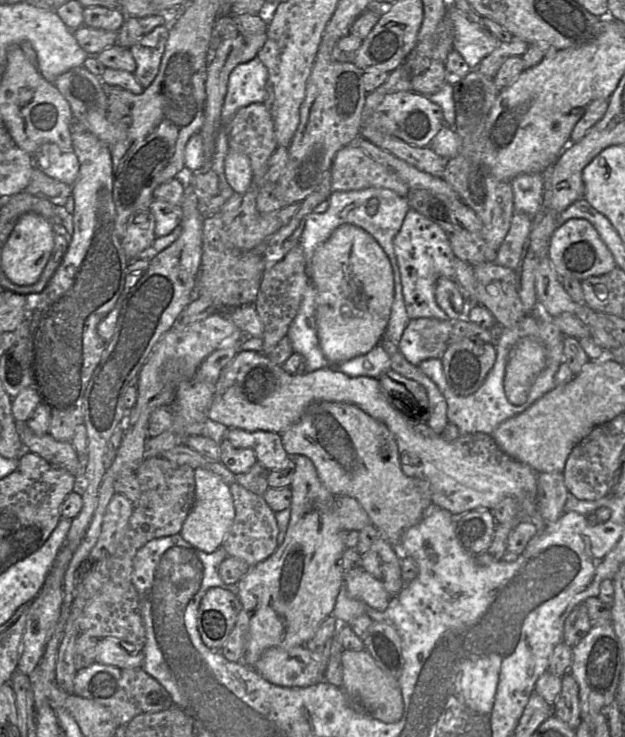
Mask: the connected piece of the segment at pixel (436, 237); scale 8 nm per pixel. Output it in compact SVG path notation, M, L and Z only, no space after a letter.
M410 208L401 228L393 240L397 263L400 270L402 293L407 315L410 320L417 318L449 319L435 298L437 280L442 277L454 278L454 257L449 238L435 222Z

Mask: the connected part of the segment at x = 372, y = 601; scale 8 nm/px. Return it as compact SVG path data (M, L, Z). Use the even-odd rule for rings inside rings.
M362 567L345 572L343 587L349 597L364 602L374 610L384 611L390 604L391 597L382 583Z

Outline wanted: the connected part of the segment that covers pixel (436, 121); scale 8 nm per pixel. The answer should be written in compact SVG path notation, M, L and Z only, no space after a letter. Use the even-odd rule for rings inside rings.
M400 91L385 96L376 109L379 123L389 134L417 147L429 146L431 140L445 125L439 105L414 91Z

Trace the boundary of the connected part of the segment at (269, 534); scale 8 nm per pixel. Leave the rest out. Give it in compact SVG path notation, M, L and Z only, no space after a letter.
M237 482L229 487L235 507L235 517L222 546L228 556L240 558L252 567L270 557L278 547L279 529L276 514L263 496L247 490Z

